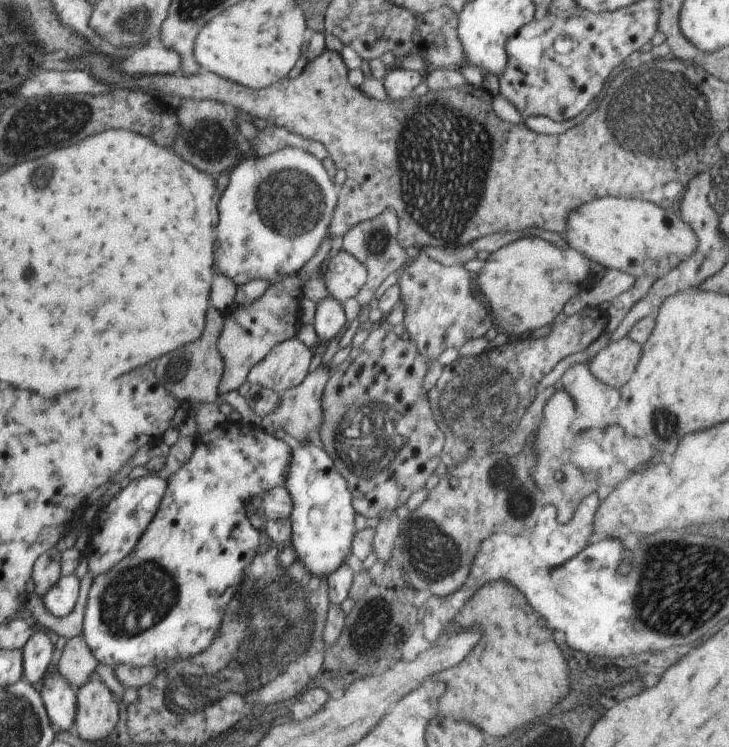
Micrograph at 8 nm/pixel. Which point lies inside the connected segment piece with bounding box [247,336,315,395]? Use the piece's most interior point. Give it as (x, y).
(288, 363)

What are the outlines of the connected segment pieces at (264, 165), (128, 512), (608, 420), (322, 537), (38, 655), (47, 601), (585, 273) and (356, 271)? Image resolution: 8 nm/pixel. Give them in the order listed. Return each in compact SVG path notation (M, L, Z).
M288 146L268 156L244 157L230 170L228 187L218 202L220 220L216 226L214 268L238 287L250 282L252 278L262 278L274 286L300 272L318 252L321 241L328 235L338 200L338 189L326 172L323 161L302 148Z
M156 474L135 478L128 482L124 488L121 488L107 506L100 507L102 520L96 522L98 532L87 544L83 553L88 562L88 572L93 576L93 579L108 573L132 552L154 518L163 499L163 494L166 492L166 485L167 480L159 478Z
M578 363L564 373L559 382L560 388L571 396L575 403L575 417L571 422L571 428L578 433L588 428L606 428L616 424L618 420L618 396L619 389L600 382L591 372L589 366Z
M308 440L302 443L301 448L296 448L291 453L291 463L285 487L291 494L293 509L291 512L291 538L290 544L297 552L297 558L306 567L308 573L318 577L328 577L338 567L341 567L351 556L351 544L356 533L354 516L357 512L352 504L352 497L348 490L347 480L335 469L332 457L323 449L314 446Z
M39 628L34 631L21 650L24 652L24 674L22 679L32 685L36 684L38 680L42 680L48 664L52 662L54 646L52 646L48 634L44 634Z
M75 575L61 576L61 579L42 597L46 610L57 617L68 616L78 600L80 579Z
M520 238L488 256L475 284L492 307L494 323L508 336L524 334L550 324L566 302L590 284L591 262L574 248L558 248L540 238Z
M341 250L330 258L323 281L329 296L342 304L348 298L356 298L367 278L366 268L354 256Z

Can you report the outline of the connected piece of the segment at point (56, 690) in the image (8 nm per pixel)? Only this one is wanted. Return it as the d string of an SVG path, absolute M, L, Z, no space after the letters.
M62 675L46 676L42 689L42 698L49 709L50 722L60 730L74 729L77 711L77 691L65 682Z

